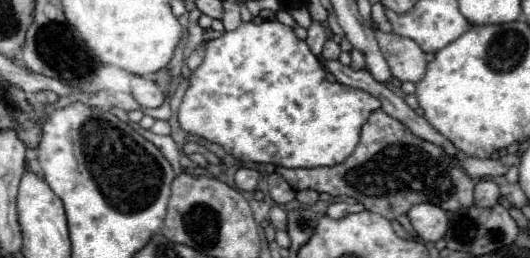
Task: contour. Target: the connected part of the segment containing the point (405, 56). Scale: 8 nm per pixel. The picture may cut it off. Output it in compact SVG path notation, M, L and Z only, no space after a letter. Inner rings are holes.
M374 29L376 41L380 45L380 51L392 71L392 75L400 81L420 81L426 71L426 53L422 61L422 49L416 41L396 35L396 33L382 33L380 29Z

